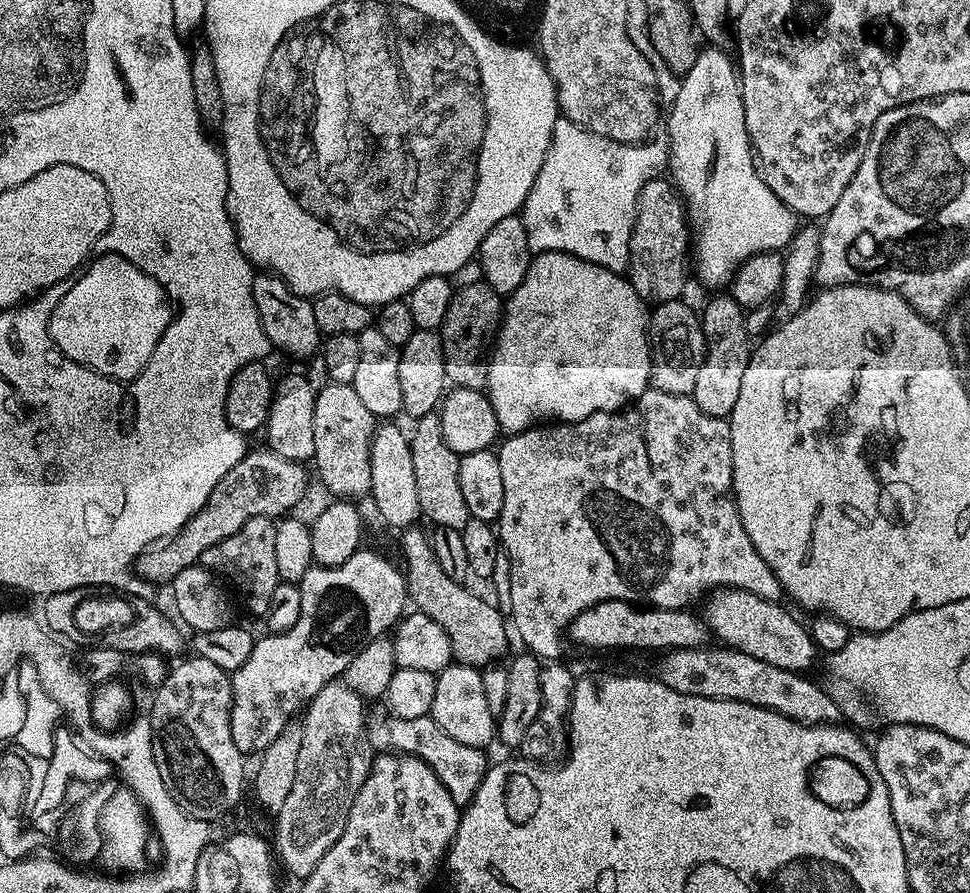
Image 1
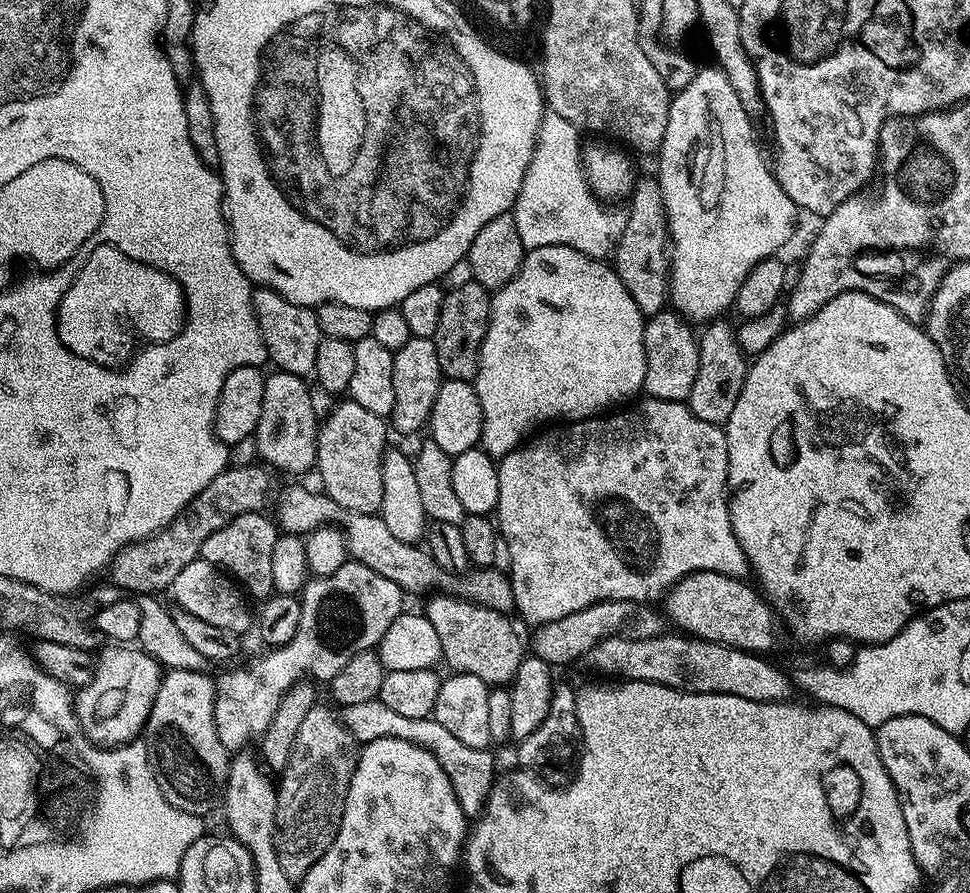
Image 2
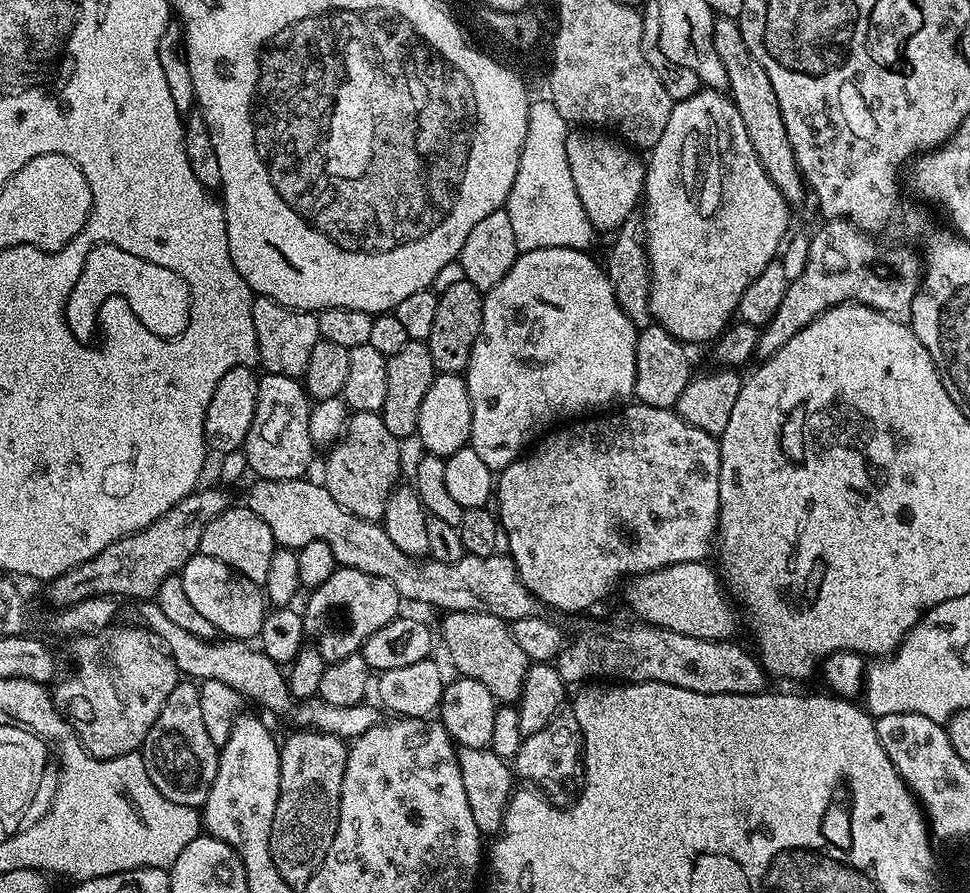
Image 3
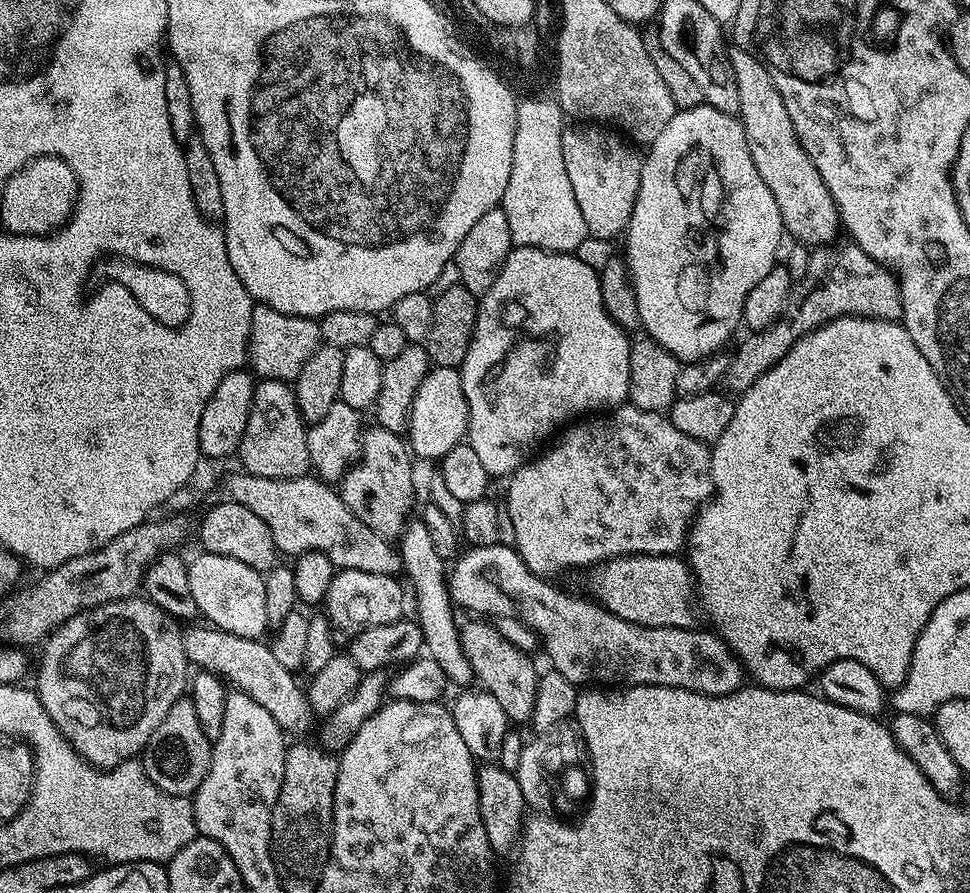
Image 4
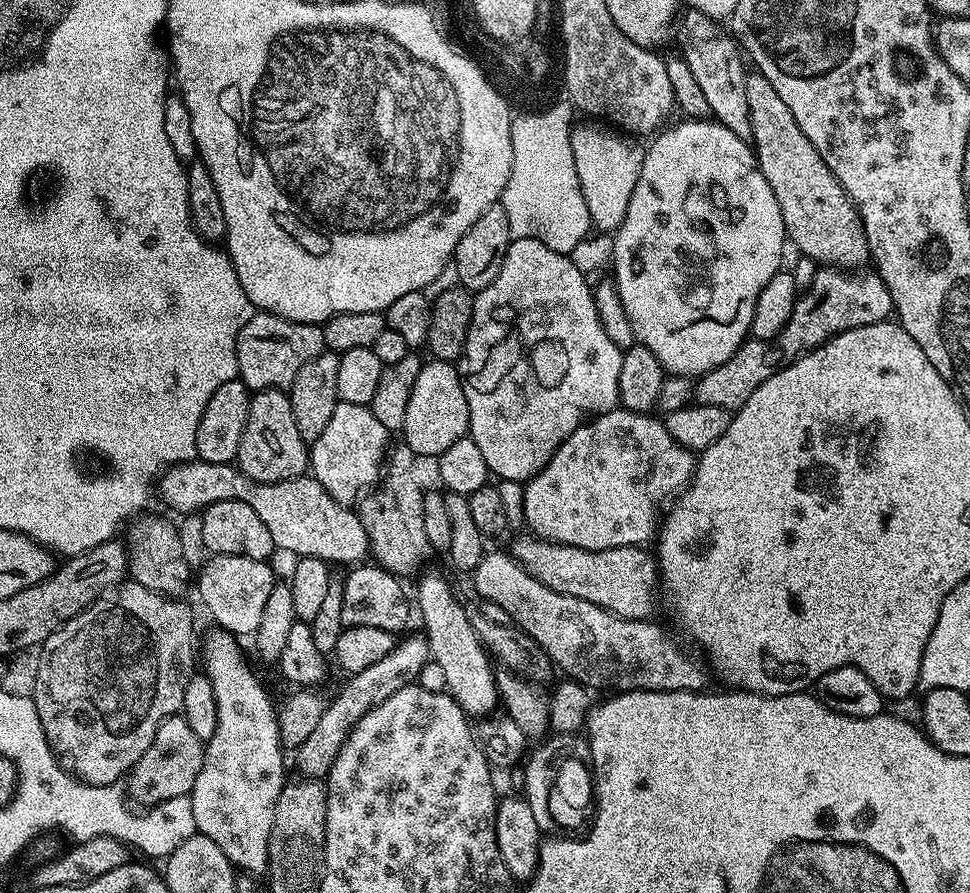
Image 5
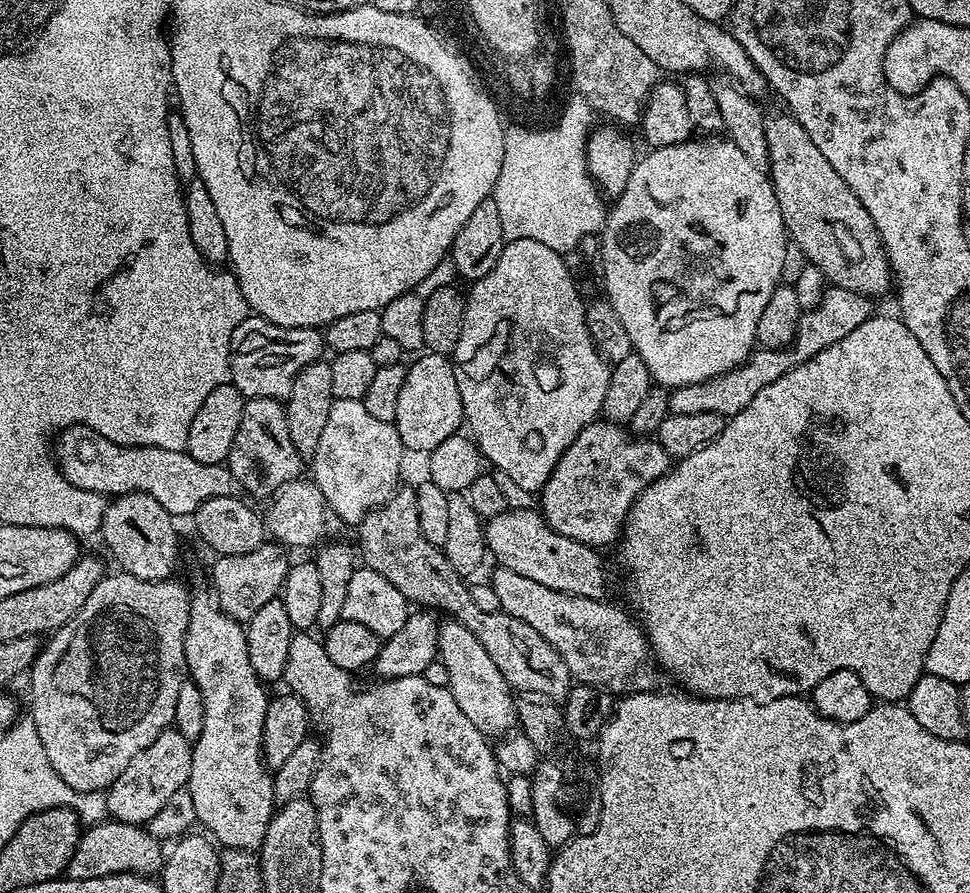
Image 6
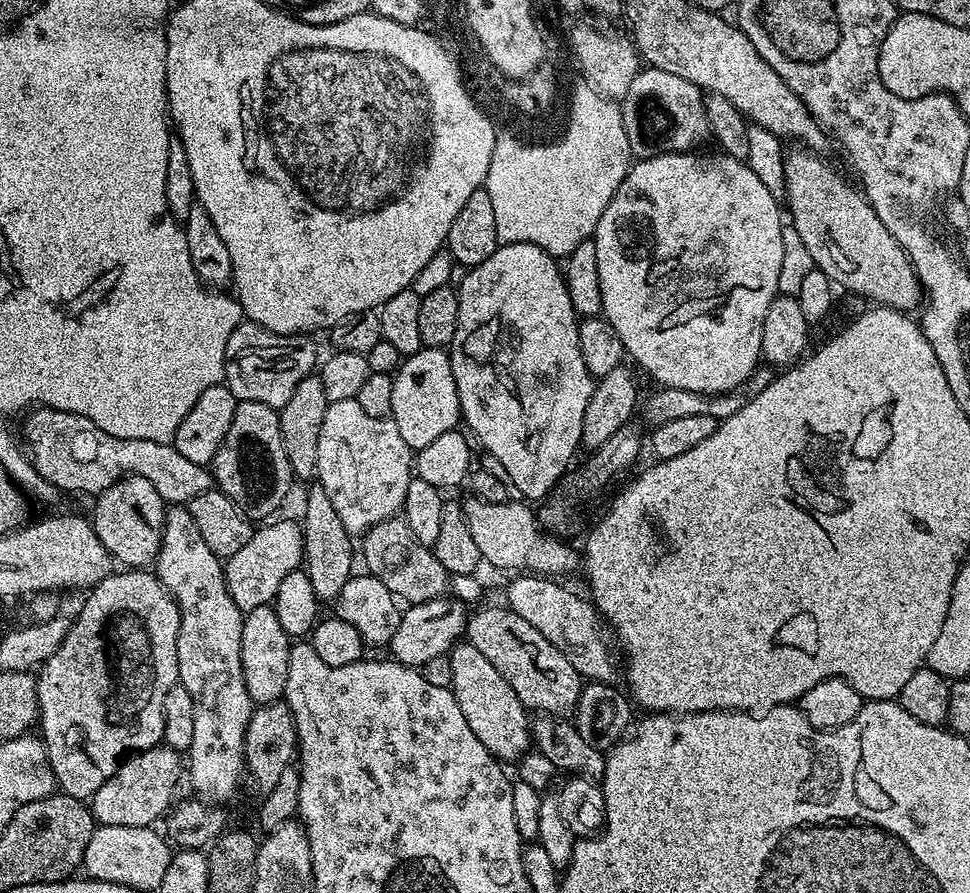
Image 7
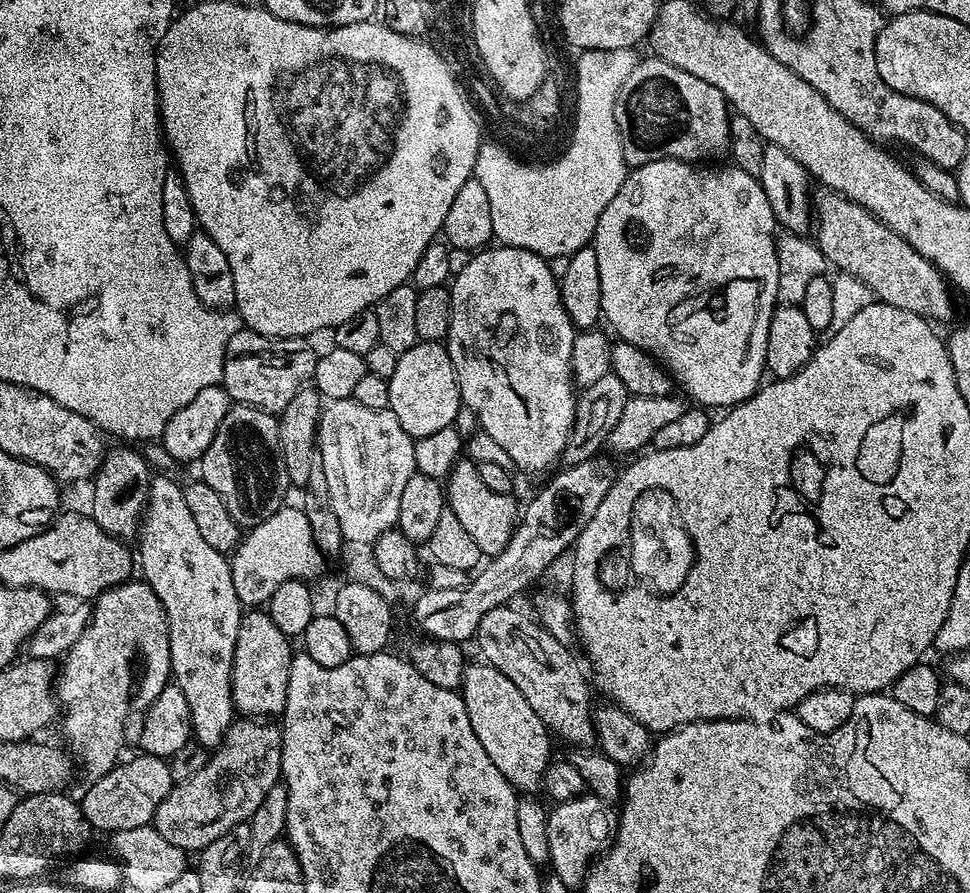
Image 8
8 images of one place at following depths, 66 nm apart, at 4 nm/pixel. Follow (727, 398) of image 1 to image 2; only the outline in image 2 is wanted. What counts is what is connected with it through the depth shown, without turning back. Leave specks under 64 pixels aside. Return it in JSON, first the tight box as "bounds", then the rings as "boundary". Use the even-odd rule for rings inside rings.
{"bounds":[686,318,750,426],"boundary":[[[717,318],[705,327],[708,329],[704,333],[699,333],[698,374],[694,378],[694,386],[690,386],[690,394],[686,401],[694,418],[702,418],[702,422],[721,426],[727,425],[730,413],[738,402],[738,394],[742,394],[742,386],[746,382],[750,367],[736,341],[736,328],[728,325],[726,321],[727,319]]]}

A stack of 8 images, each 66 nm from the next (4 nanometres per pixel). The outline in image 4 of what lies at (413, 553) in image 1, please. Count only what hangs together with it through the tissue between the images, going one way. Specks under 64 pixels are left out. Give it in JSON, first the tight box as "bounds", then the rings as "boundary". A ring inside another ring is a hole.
{"bounds":[459,618,540,725],"boundary":[[[468,618],[459,625],[460,645],[472,667],[473,677],[480,680],[483,691],[494,694],[513,725],[527,725],[532,718],[534,698],[538,694],[540,676],[529,653],[512,645],[498,632],[492,622],[484,618]]]}

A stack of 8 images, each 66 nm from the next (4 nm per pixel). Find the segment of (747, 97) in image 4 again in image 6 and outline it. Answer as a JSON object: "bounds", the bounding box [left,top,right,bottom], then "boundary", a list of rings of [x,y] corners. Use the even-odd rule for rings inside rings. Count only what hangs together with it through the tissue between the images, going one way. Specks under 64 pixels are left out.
{"bounds":[764,115,894,298],"boundary":[[[769,115],[764,122],[764,133],[772,189],[778,198],[778,210],[782,210],[785,232],[788,233],[795,251],[797,248],[807,263],[818,266],[829,285],[856,292],[859,296],[877,298],[887,288],[889,291],[893,287],[894,277],[874,220],[870,218],[870,214],[866,214],[866,206],[858,202],[854,190],[850,190],[850,186],[842,182],[842,174],[838,174],[838,170],[834,170],[834,166],[826,162],[822,150],[818,150],[818,146],[810,142],[810,134],[806,134],[806,130],[792,115],[783,115]]]}

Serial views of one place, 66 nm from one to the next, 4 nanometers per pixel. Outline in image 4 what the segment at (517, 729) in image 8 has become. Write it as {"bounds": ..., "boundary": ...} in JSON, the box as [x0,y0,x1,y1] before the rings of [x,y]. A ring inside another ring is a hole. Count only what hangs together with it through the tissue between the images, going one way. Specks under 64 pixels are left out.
{"bounds":[398,518,474,685],"boundary":[[[412,518],[405,524],[404,531],[398,537],[398,551],[400,553],[403,575],[406,574],[412,579],[412,588],[416,591],[416,613],[414,613],[414,616],[424,635],[424,648],[426,649],[427,655],[431,656],[434,662],[438,662],[438,666],[442,666],[442,670],[448,675],[449,681],[453,685],[471,685],[468,683],[473,683],[474,680],[472,667],[460,645],[460,630],[458,627],[458,619],[456,620],[458,612],[453,605],[452,595],[448,592],[446,583],[446,561],[438,558],[433,544],[430,542],[430,533],[426,530],[423,519]]]}

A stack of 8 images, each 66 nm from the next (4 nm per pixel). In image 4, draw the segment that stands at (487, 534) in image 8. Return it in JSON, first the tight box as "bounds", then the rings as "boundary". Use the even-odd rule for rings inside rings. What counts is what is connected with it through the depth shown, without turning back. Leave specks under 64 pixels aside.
{"bounds":[588,555,698,628],"boundary":[[[679,555],[616,556],[595,565],[592,574],[588,580],[591,595],[607,612],[626,622],[647,628],[692,628],[695,625],[698,608],[694,603],[694,577],[687,559]]]}

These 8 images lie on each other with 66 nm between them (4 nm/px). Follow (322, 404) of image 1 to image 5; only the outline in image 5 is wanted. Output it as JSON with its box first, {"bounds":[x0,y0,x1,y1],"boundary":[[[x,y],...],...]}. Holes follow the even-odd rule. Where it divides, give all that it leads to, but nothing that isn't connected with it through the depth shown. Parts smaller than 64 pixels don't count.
{"bounds":[358,443,430,578],"boundary":[[[397,443],[387,453],[382,479],[359,497],[358,515],[366,530],[371,559],[397,578],[421,571],[420,563],[430,556],[426,530],[422,530],[422,502],[425,489],[412,477],[414,457],[407,444]]]}

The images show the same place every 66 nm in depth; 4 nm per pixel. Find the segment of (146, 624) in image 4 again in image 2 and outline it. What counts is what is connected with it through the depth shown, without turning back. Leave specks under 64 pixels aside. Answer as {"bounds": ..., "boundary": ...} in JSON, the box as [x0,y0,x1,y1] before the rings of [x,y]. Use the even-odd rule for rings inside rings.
{"bounds":[74,644,162,747],"boundary":[[[108,644],[108,647],[100,654],[99,652],[97,653],[91,682],[88,683],[86,687],[79,689],[74,698],[75,714],[80,724],[81,733],[97,747],[120,747],[123,744],[131,743],[143,733],[144,725],[148,723],[149,712],[152,709],[154,698],[157,696],[158,688],[162,680],[162,666],[157,663],[151,655],[144,652],[143,649],[128,644]]]}

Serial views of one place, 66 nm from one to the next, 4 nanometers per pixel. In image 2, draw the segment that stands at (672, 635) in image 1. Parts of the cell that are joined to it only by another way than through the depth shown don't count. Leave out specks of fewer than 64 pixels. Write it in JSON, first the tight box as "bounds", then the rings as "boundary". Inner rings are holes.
{"bounds":[533,599,666,666],"boundary":[[[630,599],[600,600],[590,607],[584,607],[582,611],[568,614],[565,618],[539,625],[535,629],[533,655],[542,658],[547,664],[559,666],[578,657],[585,657],[593,646],[608,637],[637,640],[663,635],[666,618],[659,609],[652,608],[655,607]]]}

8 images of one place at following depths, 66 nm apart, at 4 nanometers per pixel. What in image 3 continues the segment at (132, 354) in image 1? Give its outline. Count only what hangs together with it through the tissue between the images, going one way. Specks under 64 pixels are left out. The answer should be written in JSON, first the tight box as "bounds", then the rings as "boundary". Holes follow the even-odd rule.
{"bounds":[64,244,192,342],"boundary":[[[93,244],[84,255],[84,265],[80,273],[76,275],[76,281],[70,290],[70,298],[64,307],[66,322],[79,340],[88,342],[93,339],[98,328],[100,307],[116,298],[112,296],[121,296],[124,299],[121,301],[139,318],[142,326],[146,326],[146,330],[158,332],[162,336],[171,337],[173,334],[184,332],[190,322],[190,306],[192,305],[190,290],[183,278],[174,270],[166,270],[166,266],[154,266],[154,262],[146,262],[146,258],[138,258],[113,244]]]}

